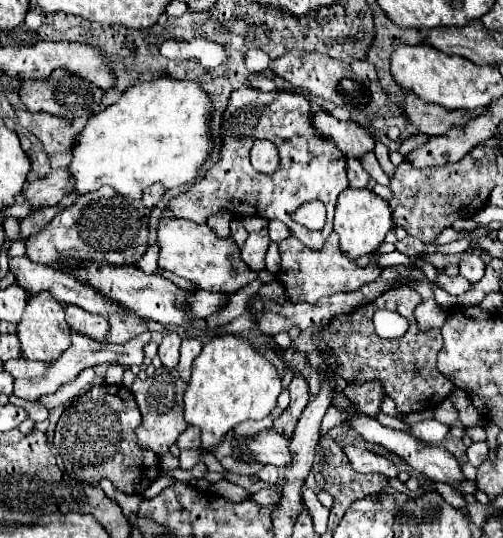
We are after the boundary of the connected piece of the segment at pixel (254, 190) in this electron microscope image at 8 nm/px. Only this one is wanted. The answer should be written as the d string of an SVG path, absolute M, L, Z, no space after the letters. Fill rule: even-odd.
M251 87L235 89L227 101L227 109L221 119L221 149L219 161L187 191L179 193L167 203L179 219L195 223L207 223L209 215L219 211L237 217L263 217L283 221L295 237L311 249L321 249L329 233L333 231L333 213L337 195L349 187L345 155L335 147L331 139L317 135L311 123L313 111L307 97L289 91L263 93ZM255 139L269 139L277 145L281 155L281 167L273 175L259 173L249 163L249 149ZM307 201L321 201L327 207L327 223L321 231L303 229L291 219L291 211Z

